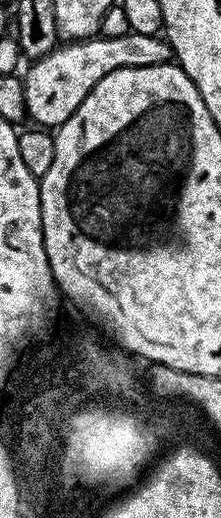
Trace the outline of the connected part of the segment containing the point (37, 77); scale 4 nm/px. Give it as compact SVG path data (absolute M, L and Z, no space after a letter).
M129 31L122 37L75 40L60 46L46 57L35 60L23 78L24 102L27 116L46 129L54 129L77 111L90 91L104 76L119 68L149 67L173 60L172 47L158 35L140 35Z

